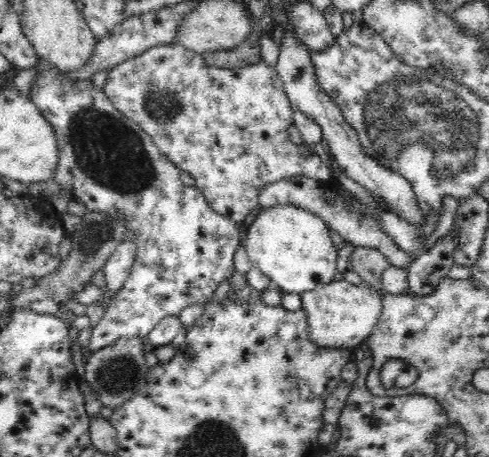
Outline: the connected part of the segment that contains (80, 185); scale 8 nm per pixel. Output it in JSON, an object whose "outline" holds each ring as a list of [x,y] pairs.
{"outline":[[[40,58],[34,69],[41,73],[32,83],[30,101],[53,126],[57,136],[57,172],[55,180],[72,199],[107,216],[123,216],[127,220],[126,238],[137,244],[137,257],[125,283],[107,304],[102,321],[91,327],[87,349],[94,352],[114,344],[119,338],[142,337],[165,317],[179,316],[185,307],[202,305],[211,298],[223,281],[235,273],[235,251],[241,243],[239,227],[217,213],[198,188],[186,187],[178,167],[155,145],[153,138],[129,117],[122,115],[108,99],[104,89],[95,88],[91,80],[75,83],[65,80],[61,71]]]}

